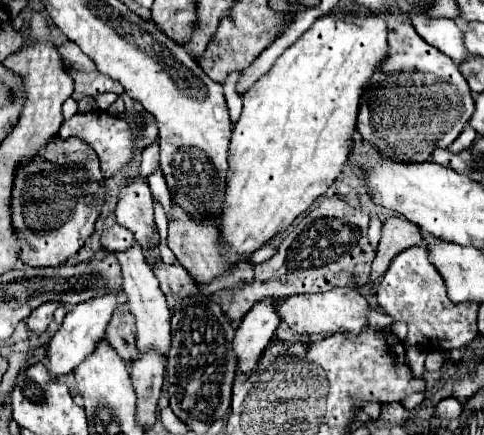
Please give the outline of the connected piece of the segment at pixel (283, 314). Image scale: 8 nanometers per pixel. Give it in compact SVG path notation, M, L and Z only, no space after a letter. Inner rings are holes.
M337 287L321 295L293 295L277 303L281 325L277 337L290 343L302 341L307 335L333 335L335 333L361 333L367 325L367 313L371 305L359 291Z

